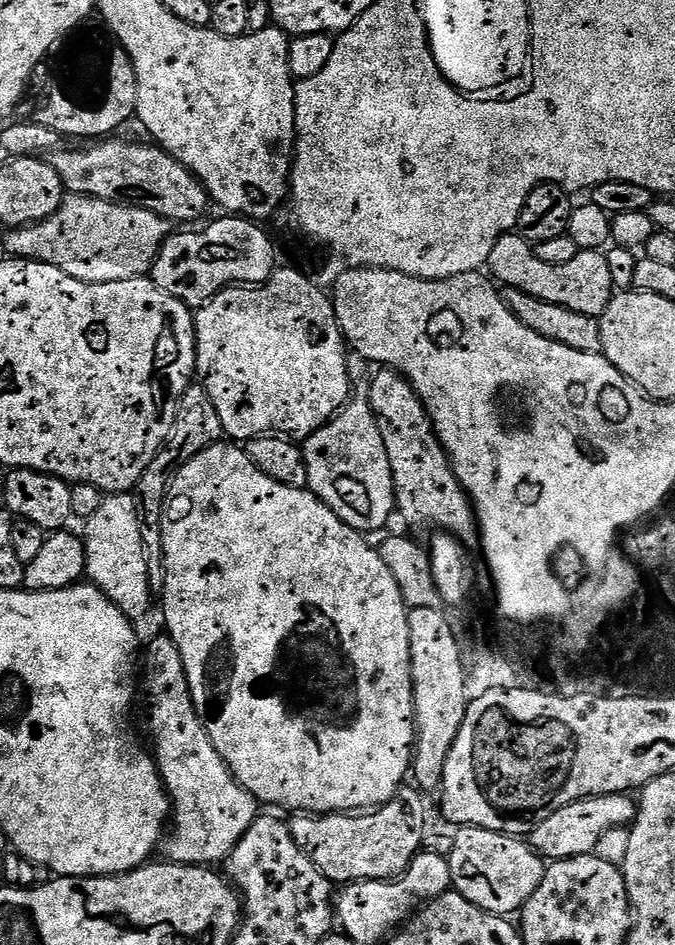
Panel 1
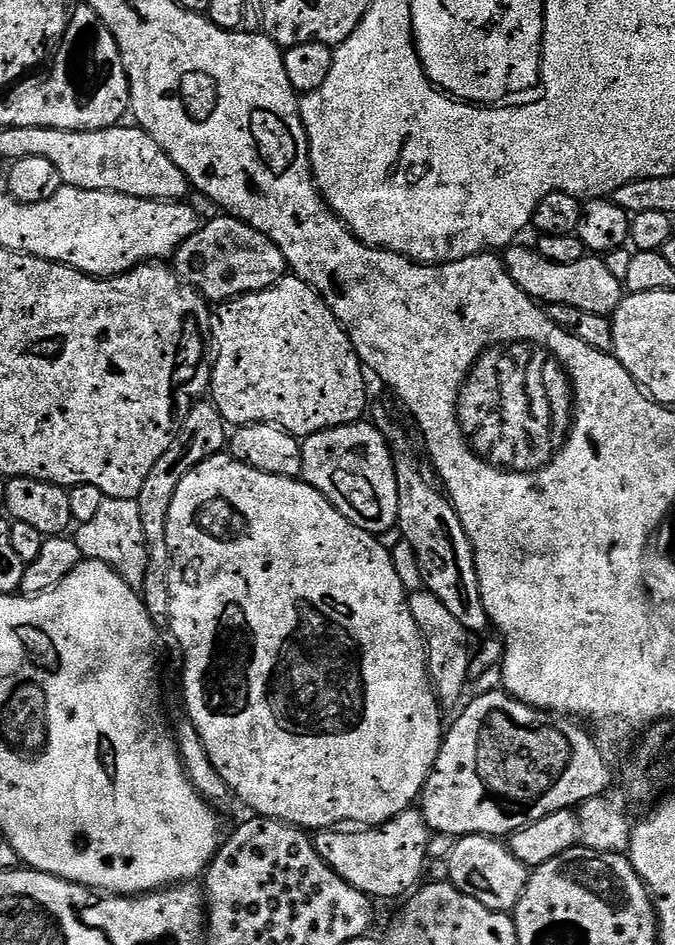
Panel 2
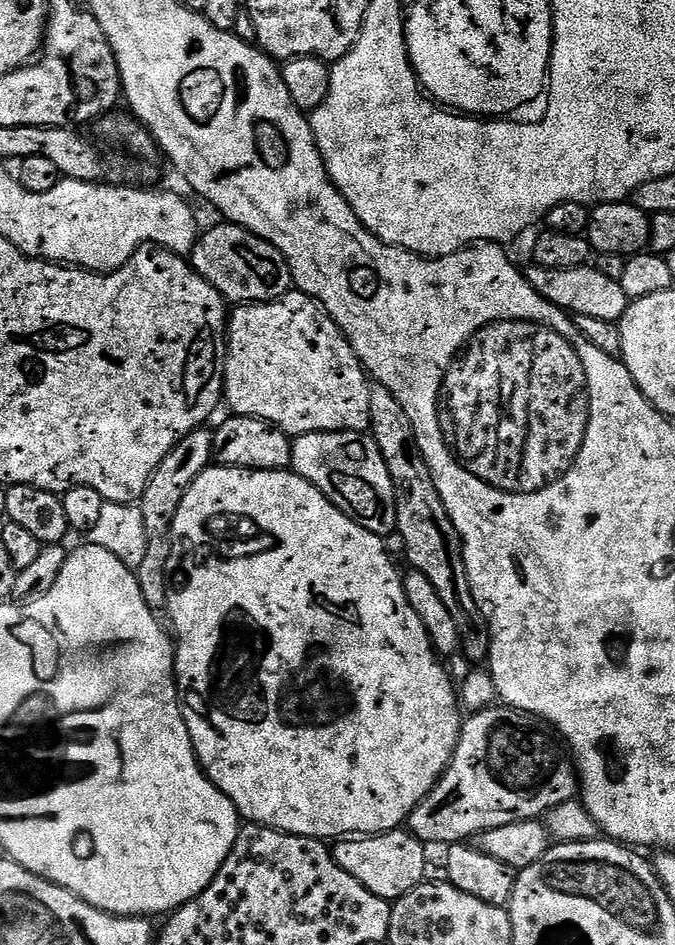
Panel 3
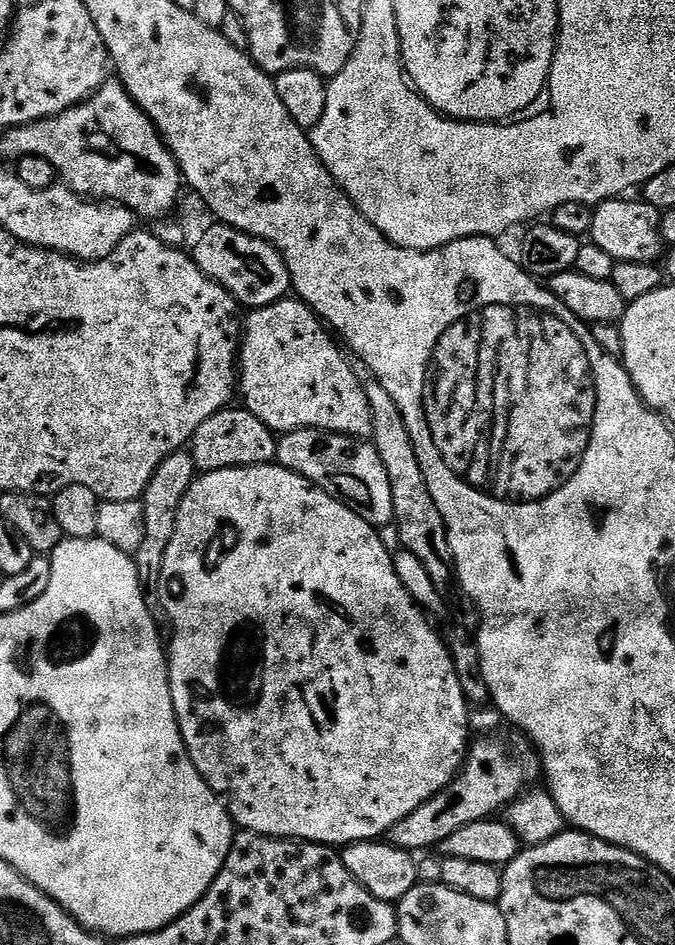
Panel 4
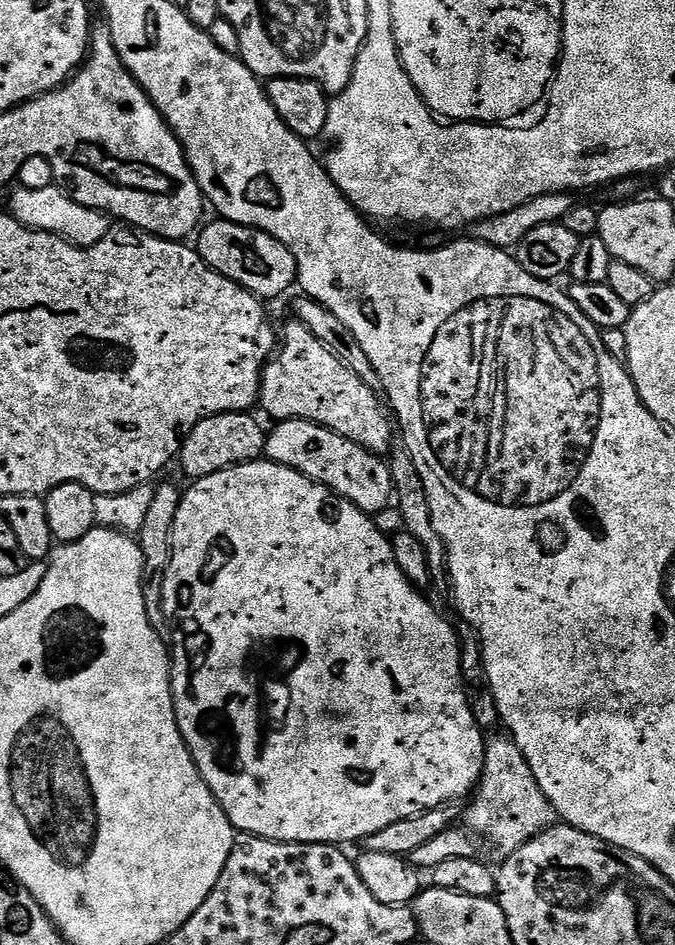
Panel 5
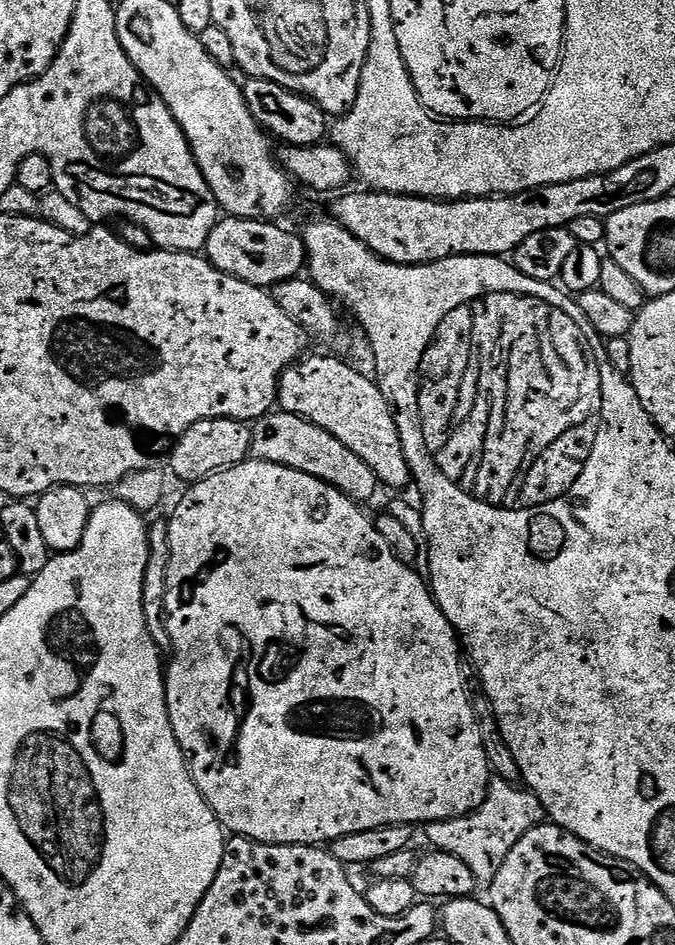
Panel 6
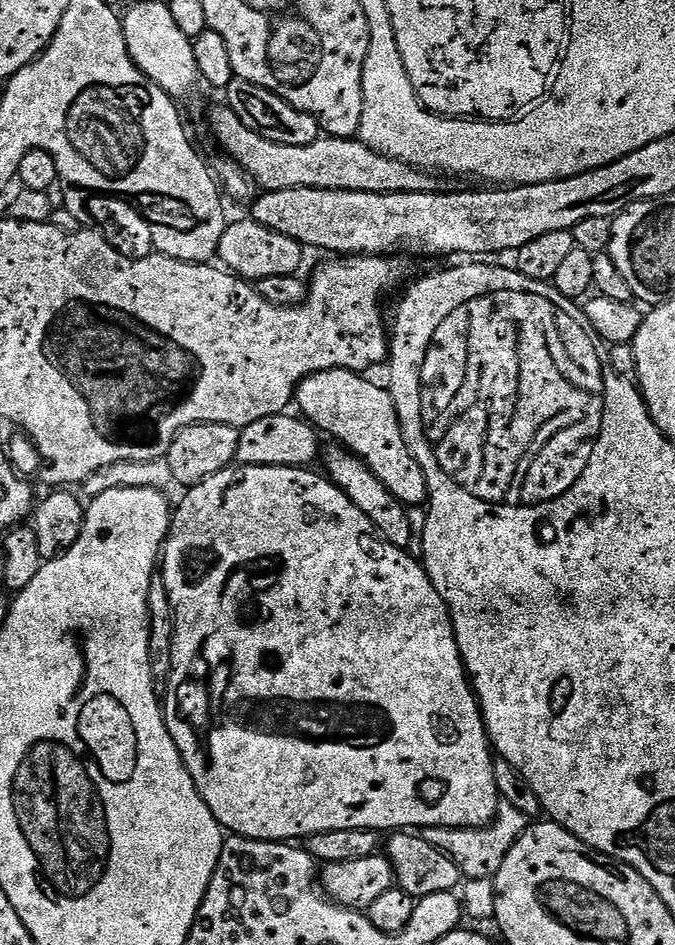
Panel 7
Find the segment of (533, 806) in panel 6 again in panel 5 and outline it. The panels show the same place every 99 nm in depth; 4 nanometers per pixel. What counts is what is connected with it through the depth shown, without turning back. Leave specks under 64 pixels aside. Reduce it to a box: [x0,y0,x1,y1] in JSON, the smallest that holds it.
[462,732,558,858]

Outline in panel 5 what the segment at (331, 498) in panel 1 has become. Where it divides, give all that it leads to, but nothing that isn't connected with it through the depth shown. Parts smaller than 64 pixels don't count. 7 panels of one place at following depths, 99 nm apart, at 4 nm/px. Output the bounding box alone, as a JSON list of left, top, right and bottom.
[264,420,393,514]

